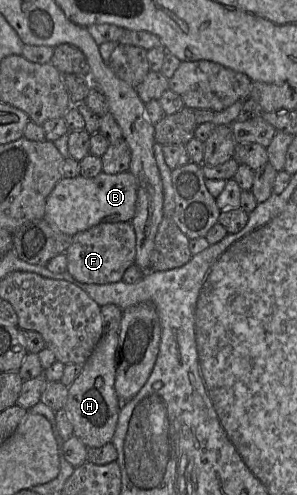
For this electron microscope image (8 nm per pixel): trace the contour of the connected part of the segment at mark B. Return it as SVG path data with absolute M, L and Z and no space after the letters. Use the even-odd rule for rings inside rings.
M101 172L95 177L85 178L81 175L74 178L61 178L47 198L43 219L55 230L74 236L101 223L131 221L136 211L137 180L129 172L107 174Z

